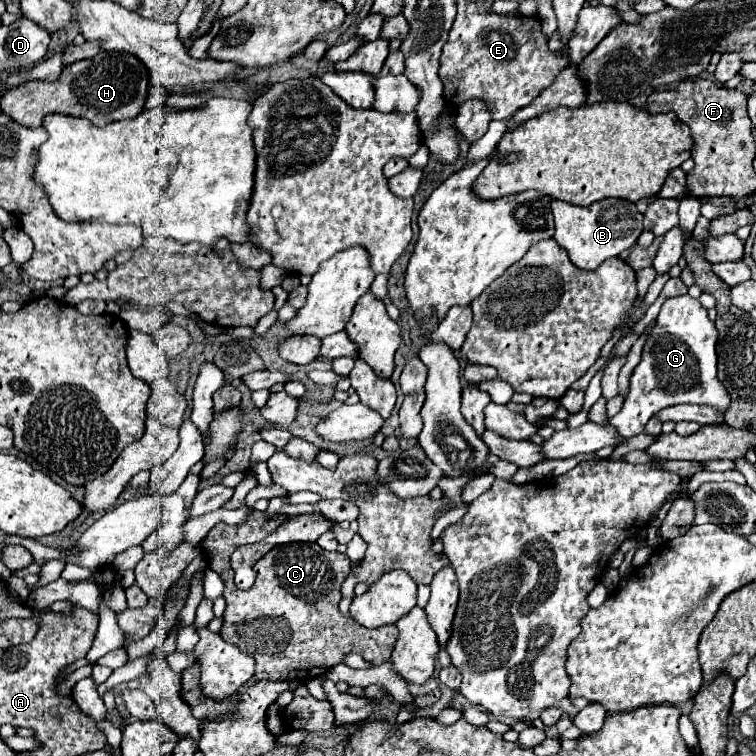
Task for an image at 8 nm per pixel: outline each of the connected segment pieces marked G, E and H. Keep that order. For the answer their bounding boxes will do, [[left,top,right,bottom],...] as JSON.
[[609,295,731,437],[439,3,571,119],[1,51,149,127]]

